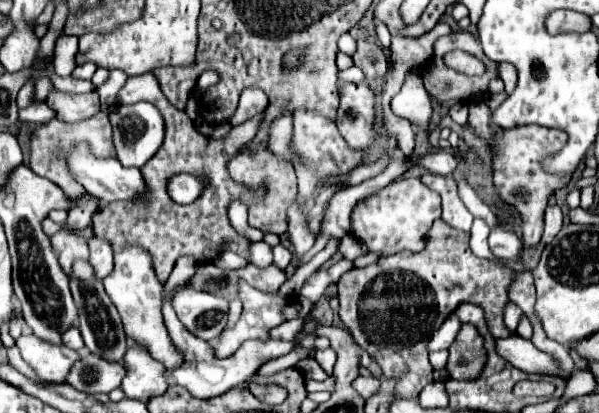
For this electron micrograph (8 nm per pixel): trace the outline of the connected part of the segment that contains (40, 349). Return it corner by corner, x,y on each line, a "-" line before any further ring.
34,334
16,338
16,346
24,362
28,362
34,368
36,376
40,380
50,380
50,382
64,382
72,364
80,358
76,350
64,344
54,346
52,342
46,342

